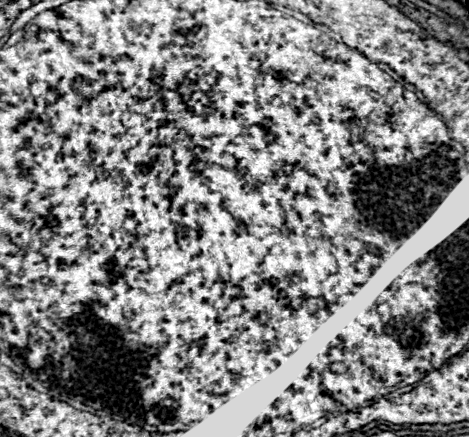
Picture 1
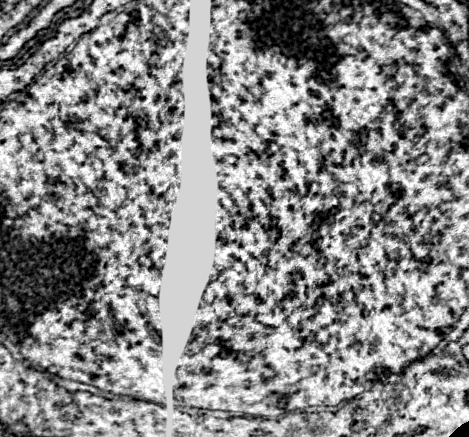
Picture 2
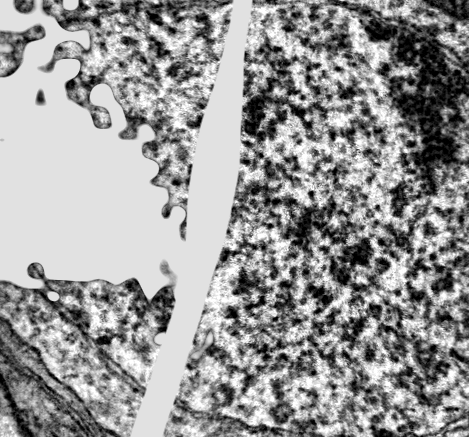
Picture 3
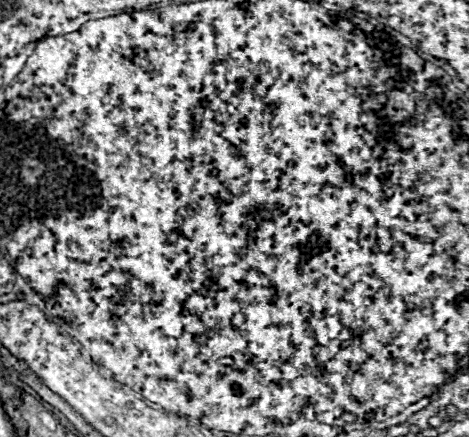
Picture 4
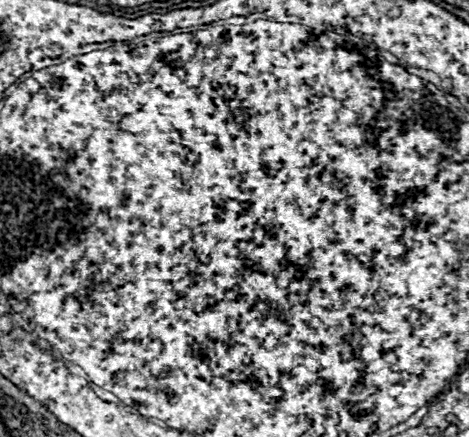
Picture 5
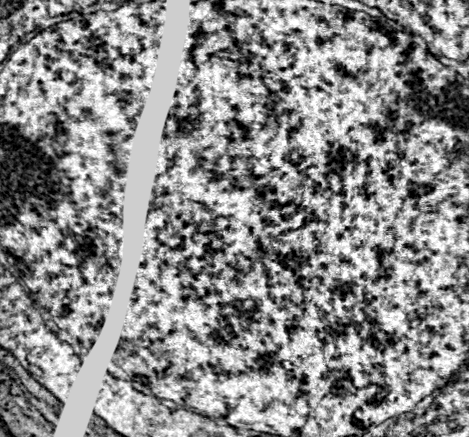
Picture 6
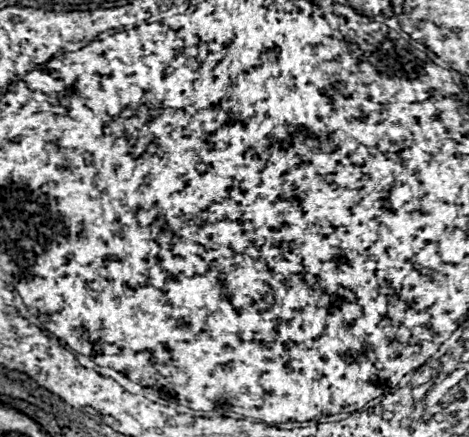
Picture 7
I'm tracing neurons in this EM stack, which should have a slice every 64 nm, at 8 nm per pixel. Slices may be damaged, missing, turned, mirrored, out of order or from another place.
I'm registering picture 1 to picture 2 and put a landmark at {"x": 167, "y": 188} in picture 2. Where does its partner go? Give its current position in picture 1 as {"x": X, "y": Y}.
{"x": 258, "y": 241}

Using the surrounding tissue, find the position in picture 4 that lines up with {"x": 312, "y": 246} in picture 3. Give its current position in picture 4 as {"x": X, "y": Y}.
{"x": 266, "y": 242}

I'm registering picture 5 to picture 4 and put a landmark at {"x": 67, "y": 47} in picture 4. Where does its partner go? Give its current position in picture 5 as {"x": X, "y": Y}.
{"x": 51, "y": 82}

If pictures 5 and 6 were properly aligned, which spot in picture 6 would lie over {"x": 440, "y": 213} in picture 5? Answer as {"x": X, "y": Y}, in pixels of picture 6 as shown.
{"x": 452, "y": 205}

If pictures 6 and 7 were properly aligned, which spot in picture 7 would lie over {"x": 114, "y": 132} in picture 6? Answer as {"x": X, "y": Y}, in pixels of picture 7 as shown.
{"x": 111, "y": 164}

